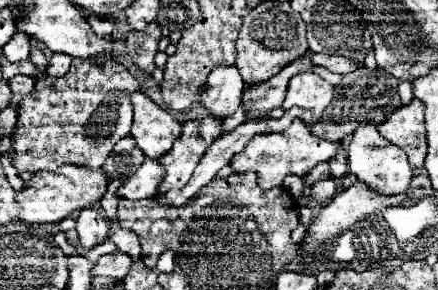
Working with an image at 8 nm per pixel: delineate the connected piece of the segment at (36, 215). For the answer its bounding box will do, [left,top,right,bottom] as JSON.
[17,165,109,223]

